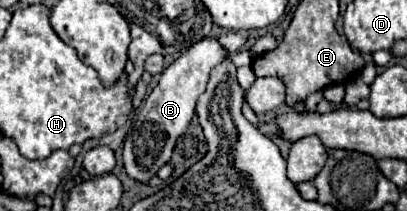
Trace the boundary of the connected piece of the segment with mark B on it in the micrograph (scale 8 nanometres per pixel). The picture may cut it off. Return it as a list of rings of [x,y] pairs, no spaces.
[[[207,36],[201,42],[195,42],[189,50],[185,50],[159,78],[157,86],[145,98],[145,104],[137,116],[133,132],[125,138],[123,148],[123,164],[131,178],[149,182],[157,174],[157,170],[169,162],[171,150],[177,138],[189,126],[195,114],[195,102],[205,92],[211,70],[227,58],[227,50],[219,44],[217,38]]]

